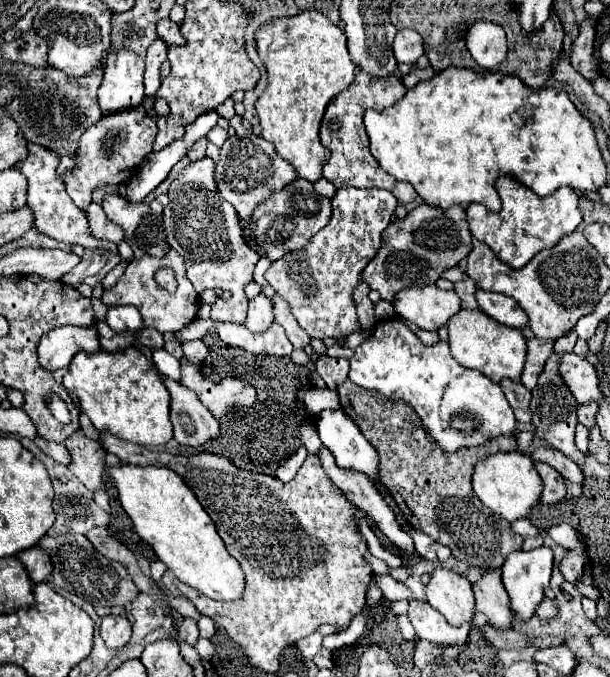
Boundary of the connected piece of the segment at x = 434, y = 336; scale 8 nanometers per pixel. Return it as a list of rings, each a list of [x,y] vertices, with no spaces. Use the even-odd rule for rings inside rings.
[[[408,324],[408,326],[414,330],[414,334],[416,334],[424,344],[432,344],[432,342],[438,342],[438,340],[440,340],[436,330],[420,330],[416,324],[414,324],[414,326],[412,326],[412,324]]]

